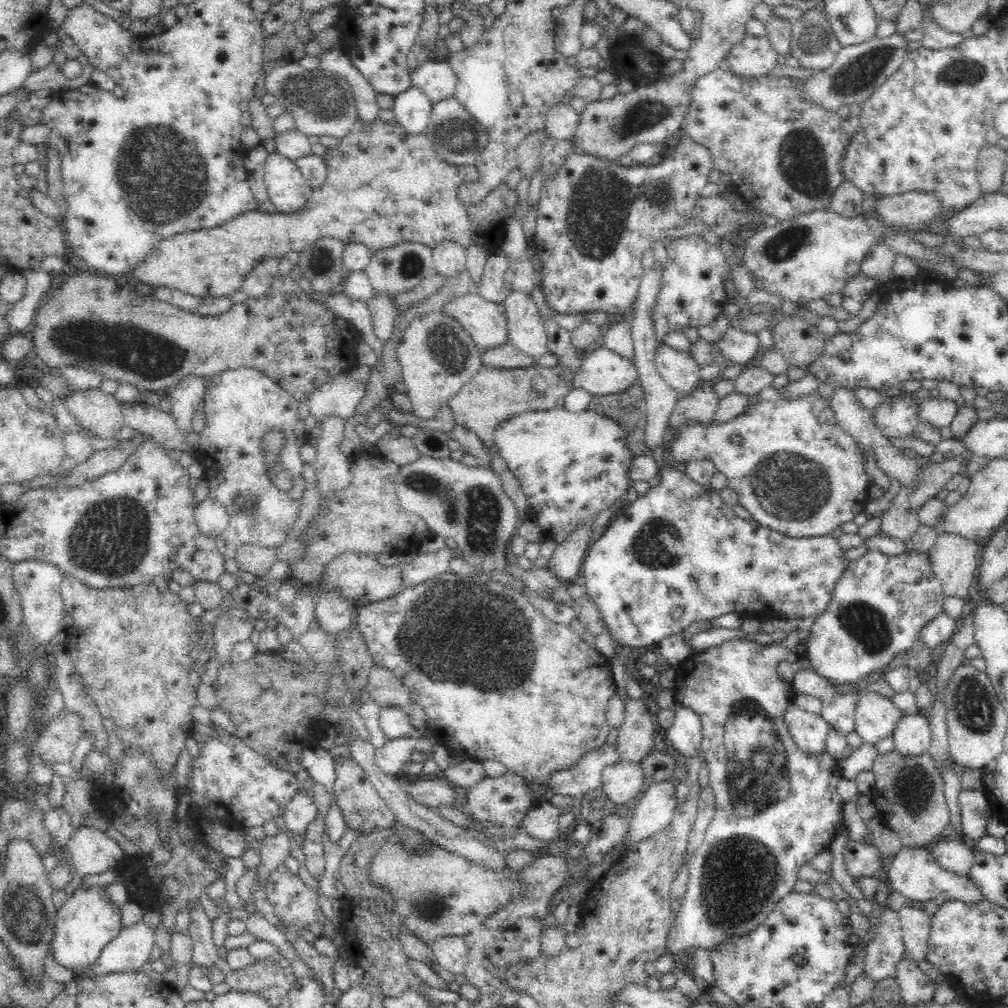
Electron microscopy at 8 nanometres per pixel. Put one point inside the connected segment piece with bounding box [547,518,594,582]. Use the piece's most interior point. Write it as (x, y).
(566, 561)

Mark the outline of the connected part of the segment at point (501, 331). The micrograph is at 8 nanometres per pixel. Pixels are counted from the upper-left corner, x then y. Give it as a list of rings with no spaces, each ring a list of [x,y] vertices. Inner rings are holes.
[[[474,292],[454,298],[441,310],[460,321],[482,352],[509,342],[504,303],[488,301]]]

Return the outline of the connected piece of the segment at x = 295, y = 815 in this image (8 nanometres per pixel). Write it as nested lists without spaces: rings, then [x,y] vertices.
[[[311,791],[308,795],[294,795],[282,814],[285,822],[285,832],[298,837],[307,829],[317,816],[317,806],[313,803]]]

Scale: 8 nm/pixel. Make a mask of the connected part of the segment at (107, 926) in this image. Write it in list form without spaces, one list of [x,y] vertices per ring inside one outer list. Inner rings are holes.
[[[104,887],[80,888],[57,909],[54,922],[54,936],[51,940],[51,954],[54,960],[70,970],[80,970],[93,965],[101,950],[116,938],[121,931],[120,911],[104,893]]]

